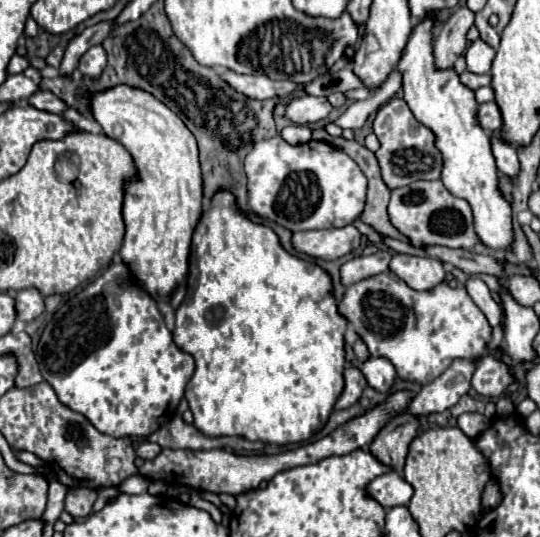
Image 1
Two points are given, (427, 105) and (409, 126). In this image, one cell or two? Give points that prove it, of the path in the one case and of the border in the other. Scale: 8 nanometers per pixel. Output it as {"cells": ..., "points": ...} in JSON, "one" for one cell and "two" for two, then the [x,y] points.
{"cells":"two","points":[[404,98],[417,121],[426,125],[435,133],[436,146],[438,146],[439,151],[443,154],[441,180]]}

